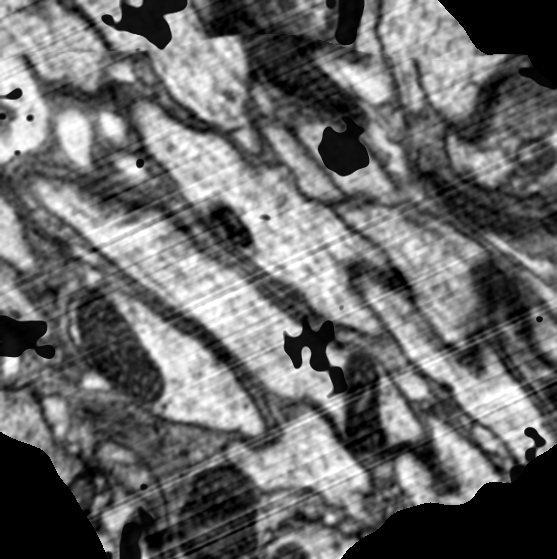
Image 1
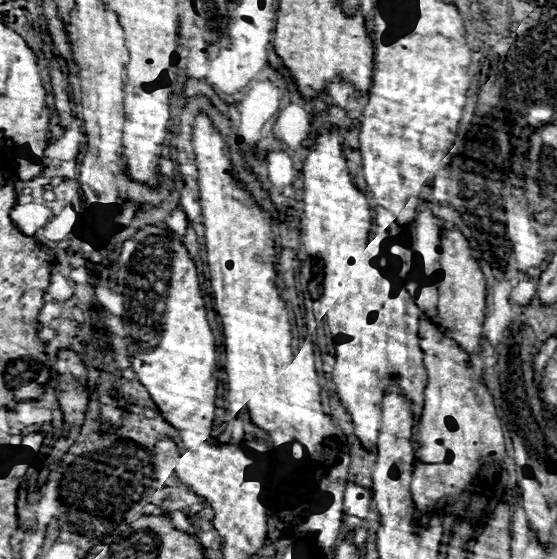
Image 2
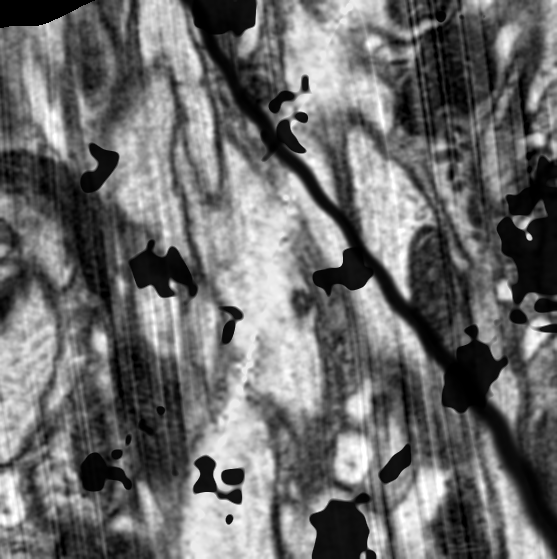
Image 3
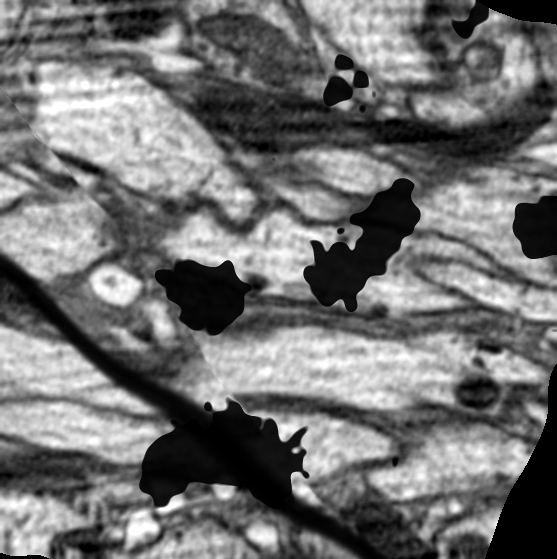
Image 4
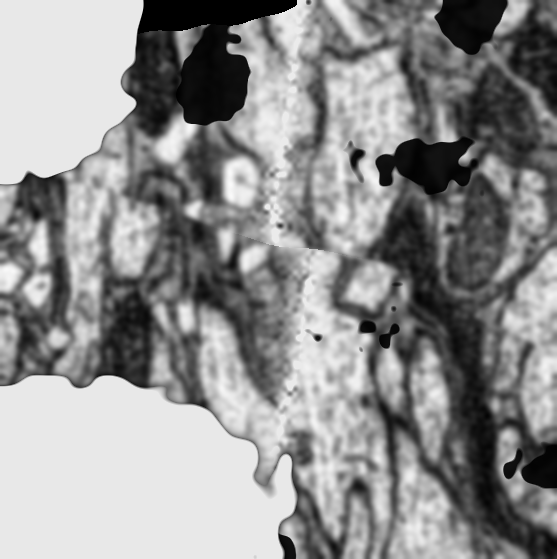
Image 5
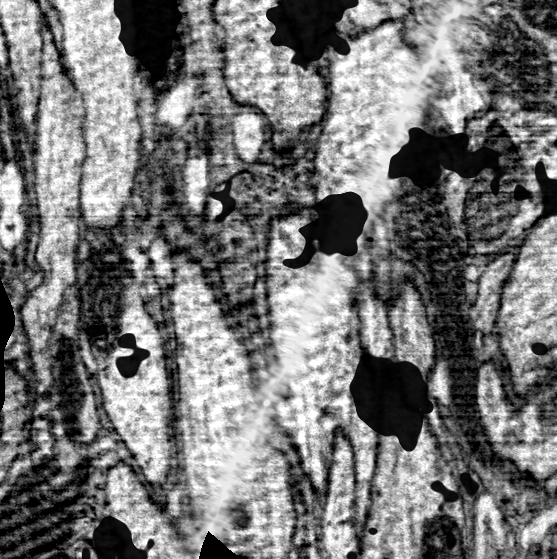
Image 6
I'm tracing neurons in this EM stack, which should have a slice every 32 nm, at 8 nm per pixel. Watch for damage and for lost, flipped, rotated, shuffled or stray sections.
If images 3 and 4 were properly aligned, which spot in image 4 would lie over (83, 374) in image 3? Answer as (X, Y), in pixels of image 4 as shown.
(324, 72)

